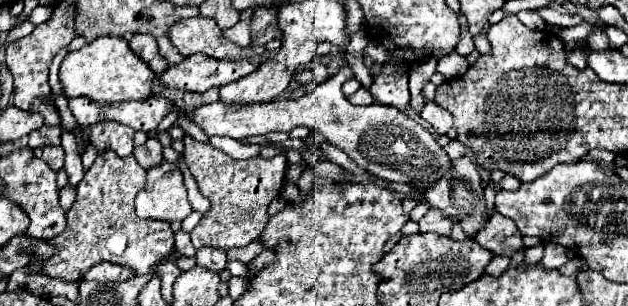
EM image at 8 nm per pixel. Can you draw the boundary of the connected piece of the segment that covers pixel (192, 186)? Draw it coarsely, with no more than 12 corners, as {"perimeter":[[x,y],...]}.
{"perimeter":[[184,154],[178,158],[188,200],[196,212],[206,214],[210,202],[200,194]]}

